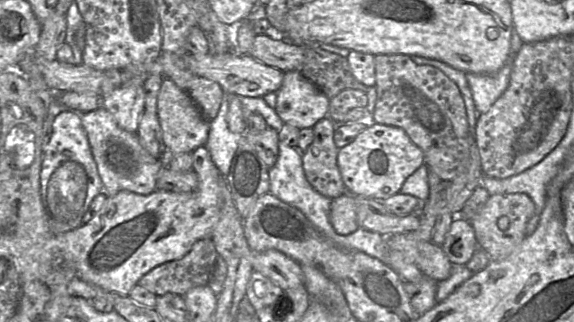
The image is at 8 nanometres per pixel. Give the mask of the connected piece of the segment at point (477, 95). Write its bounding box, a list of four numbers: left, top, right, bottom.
[466,28,523,114]

